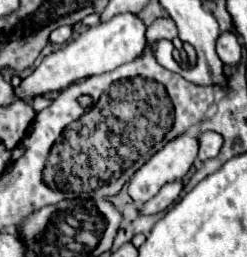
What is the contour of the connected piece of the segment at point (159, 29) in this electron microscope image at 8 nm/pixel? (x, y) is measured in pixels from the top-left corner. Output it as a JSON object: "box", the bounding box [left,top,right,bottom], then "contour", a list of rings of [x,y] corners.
{"box":[148,19,178,43],"contour":[[[156,19],[148,27],[148,43],[156,43],[160,39],[174,39],[178,37],[178,29],[172,23],[172,19]]]}

